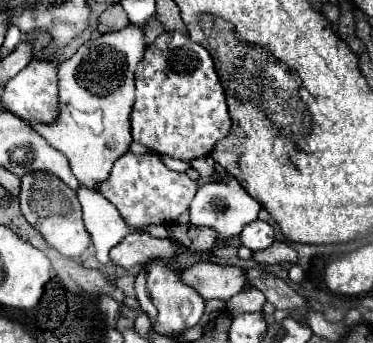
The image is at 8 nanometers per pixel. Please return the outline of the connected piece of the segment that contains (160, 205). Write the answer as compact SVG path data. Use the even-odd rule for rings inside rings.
M153 152L135 156L125 154L113 166L111 178L99 186L99 192L117 206L121 216L135 228L143 230L145 224L165 224L175 222L181 214L187 212L191 198L195 196L197 184L185 172L169 170L161 158Z

